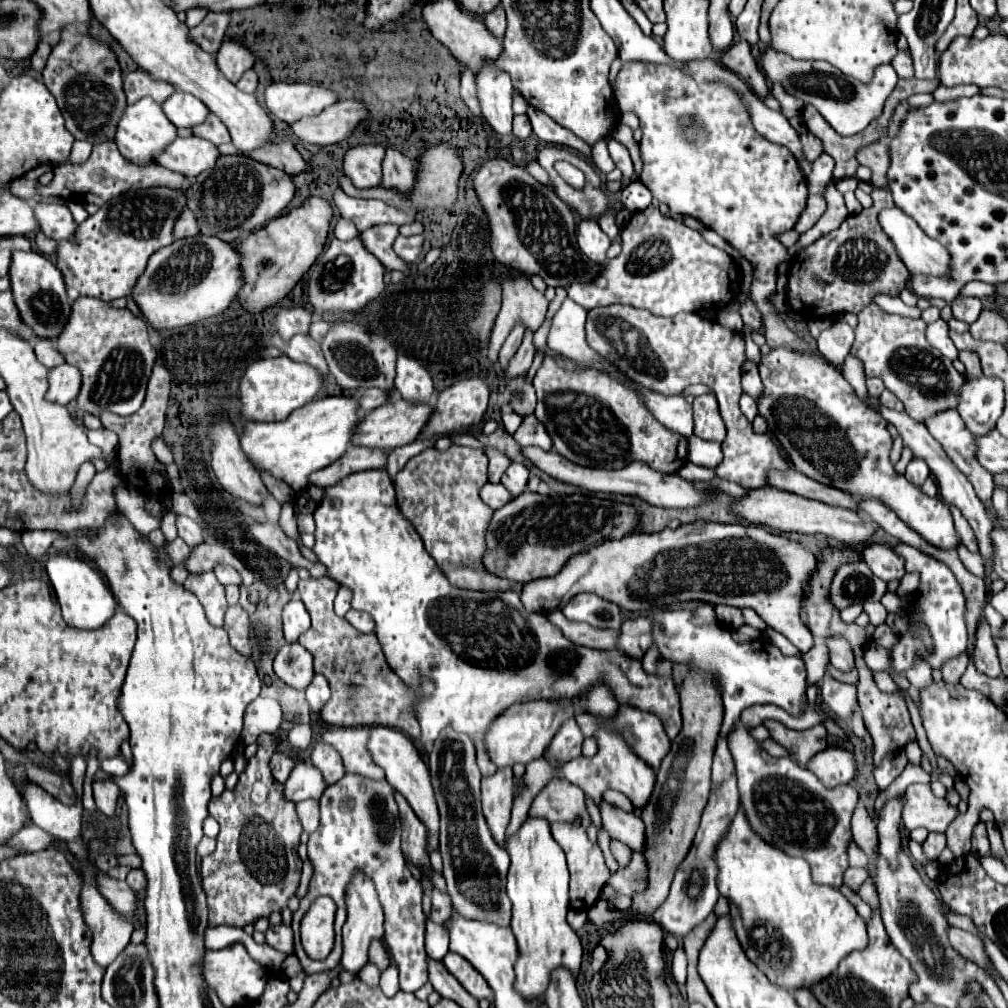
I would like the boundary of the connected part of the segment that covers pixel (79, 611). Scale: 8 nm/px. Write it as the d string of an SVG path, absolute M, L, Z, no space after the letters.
M51 555L47 559L47 573L51 579L51 585L55 589L57 601L61 605L61 617L69 627L75 629L101 629L113 615L115 615L115 607L117 601L111 593L111 589L107 589L101 573L91 567L91 563L87 563L85 559L77 559L71 555Z

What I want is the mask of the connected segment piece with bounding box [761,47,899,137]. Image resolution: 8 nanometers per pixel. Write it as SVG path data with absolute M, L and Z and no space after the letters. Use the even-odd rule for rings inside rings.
M767 47L765 53L761 55L761 69L771 83L783 83L791 95L799 97L803 103L811 103L825 117L825 121L843 137L859 133L873 119L877 119L877 115L881 115L885 99L891 95L891 91L899 79L891 65L881 65L881 67L877 67L873 81L863 85L853 77L845 77L831 63L795 61L785 53L773 51L771 47Z

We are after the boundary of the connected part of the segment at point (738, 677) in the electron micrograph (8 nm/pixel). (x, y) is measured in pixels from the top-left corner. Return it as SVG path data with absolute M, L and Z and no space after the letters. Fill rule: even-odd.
M687 609L679 611L657 611L651 613L655 623L661 623L665 629L655 627L653 637L661 655L671 663L689 663L703 673L717 675L717 683L723 689L725 703L725 719L721 725L721 737L727 737L733 721L739 713L755 703L771 703L779 709L787 711L793 717L801 717L807 709L807 673L803 659L783 655L775 645L765 639L755 639L751 643L735 643L731 633L715 623L715 625L693 625L693 613Z

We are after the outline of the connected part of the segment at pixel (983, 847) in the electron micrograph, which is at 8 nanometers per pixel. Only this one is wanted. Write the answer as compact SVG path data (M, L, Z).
M979 821L973 829L973 853L981 855L981 857L989 853L989 839L987 839L987 831L985 831L983 821Z

